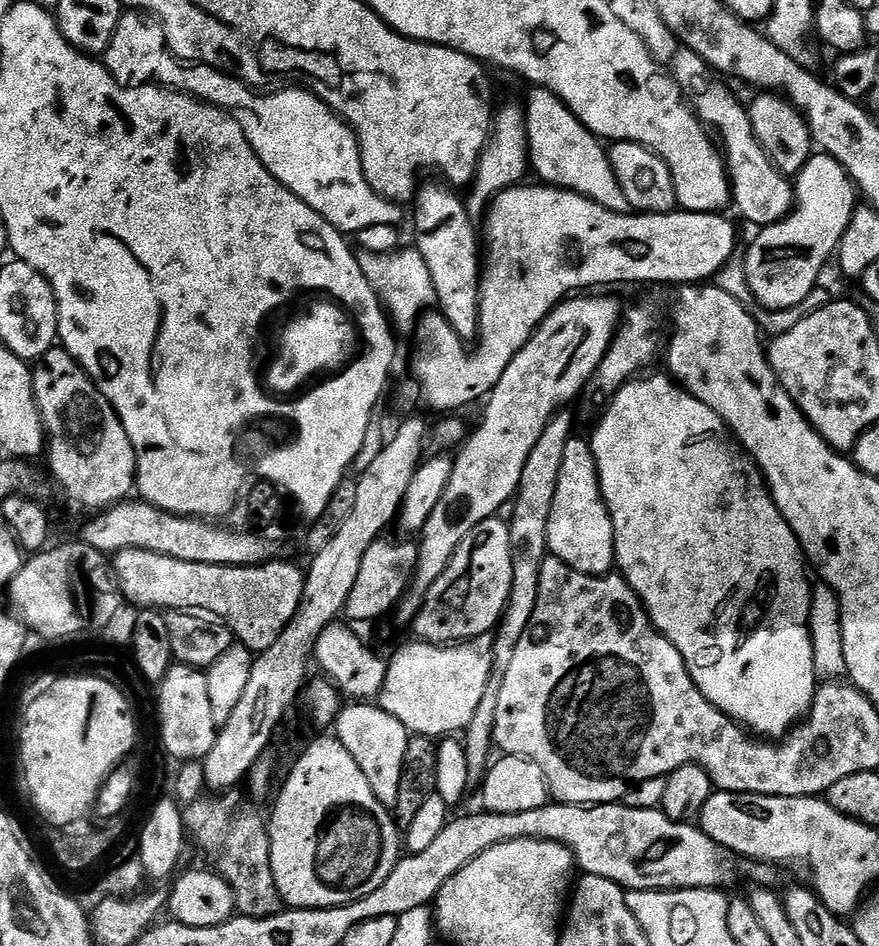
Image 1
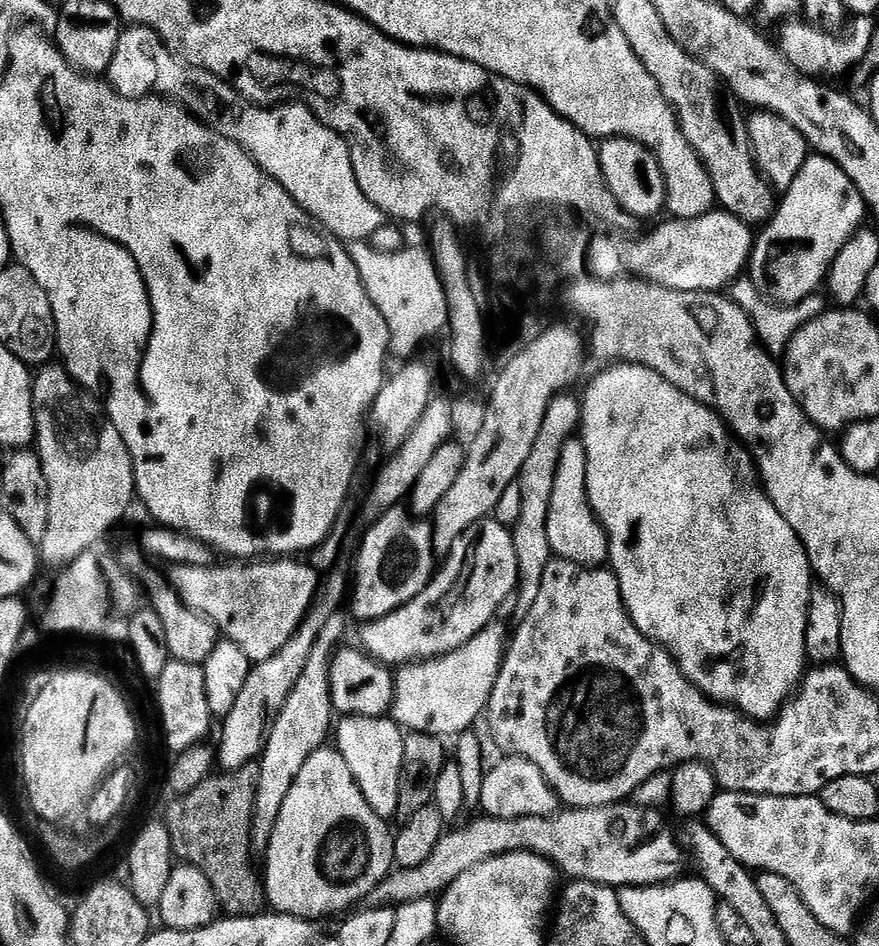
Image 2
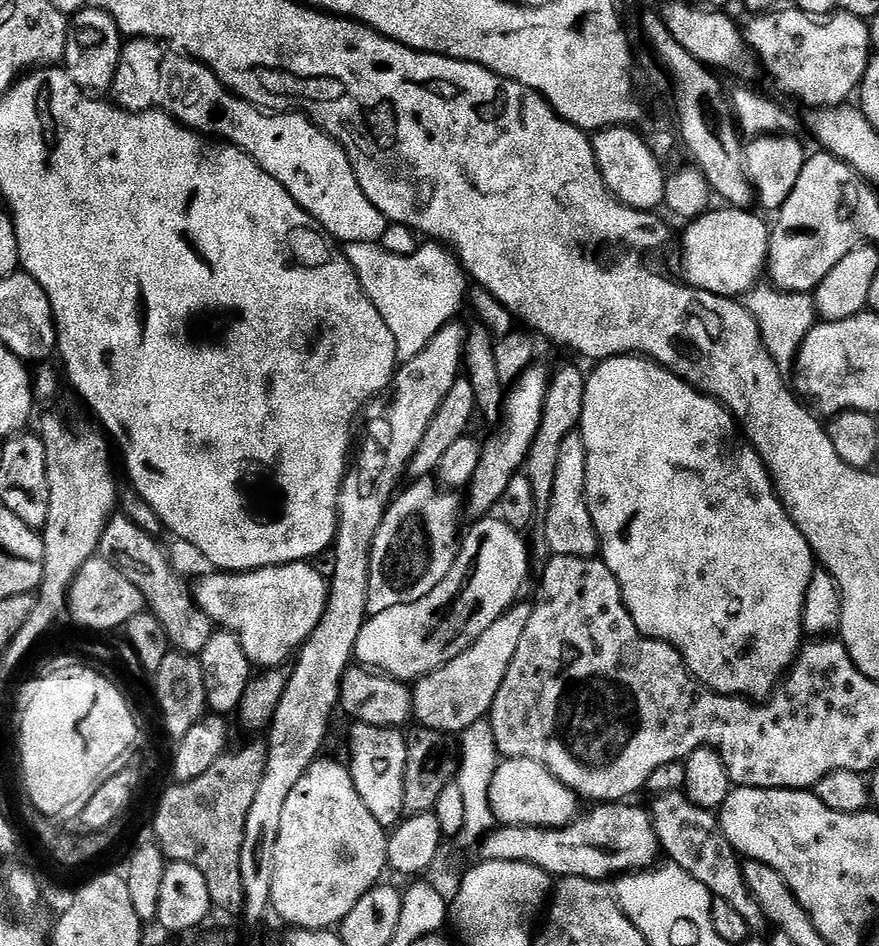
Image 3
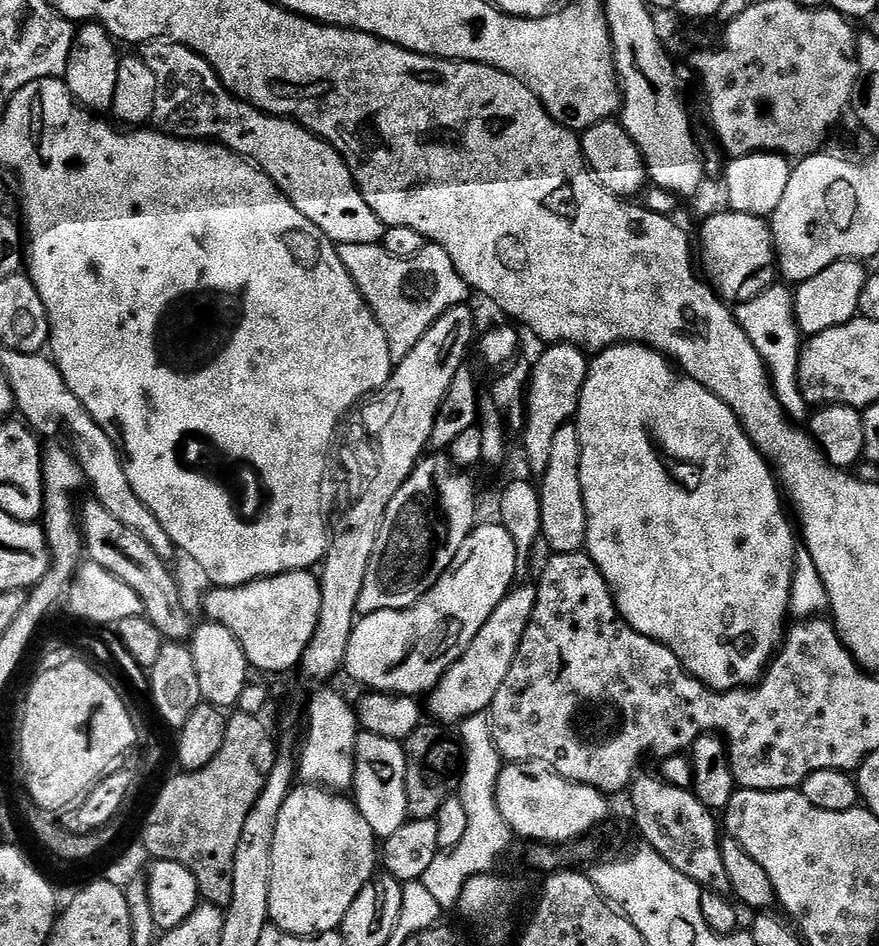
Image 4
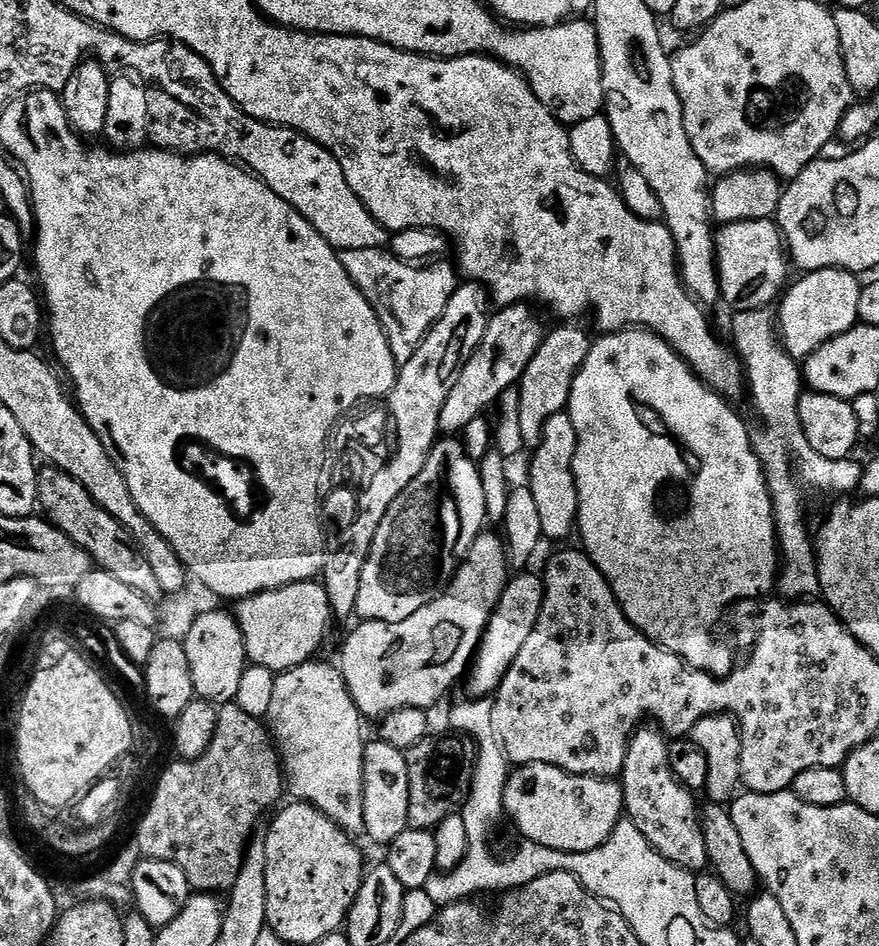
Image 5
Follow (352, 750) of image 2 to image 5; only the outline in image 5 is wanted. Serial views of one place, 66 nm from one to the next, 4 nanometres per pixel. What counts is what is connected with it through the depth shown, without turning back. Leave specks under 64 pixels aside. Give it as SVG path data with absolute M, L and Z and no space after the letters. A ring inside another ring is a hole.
M376 738L364 745L364 832L376 844L387 846L409 826L410 781L407 758L386 741Z

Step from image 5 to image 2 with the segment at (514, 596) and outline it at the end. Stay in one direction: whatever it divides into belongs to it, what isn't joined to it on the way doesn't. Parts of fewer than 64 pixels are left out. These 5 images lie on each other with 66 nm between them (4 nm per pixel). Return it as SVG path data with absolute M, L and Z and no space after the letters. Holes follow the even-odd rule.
M493 622L450 654L403 665L394 676L396 693L392 699L391 719L409 733L424 732L437 738L456 738L461 732L469 731L472 723L485 715L494 682L504 665L509 640L509 629L504 629L500 622Z

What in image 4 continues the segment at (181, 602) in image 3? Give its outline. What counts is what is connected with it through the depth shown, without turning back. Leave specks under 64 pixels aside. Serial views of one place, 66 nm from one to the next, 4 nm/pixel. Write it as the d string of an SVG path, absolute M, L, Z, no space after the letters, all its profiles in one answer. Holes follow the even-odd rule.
M96 499L89 501L78 512L78 525L89 559L103 569L110 570L139 592L143 598L145 615L154 622L154 626L158 627L165 639L172 642L187 641L194 631L194 623L190 620L191 613L182 606L179 586L167 561L160 559L154 548L145 540L134 539L130 528L119 522L118 518L110 514Z

